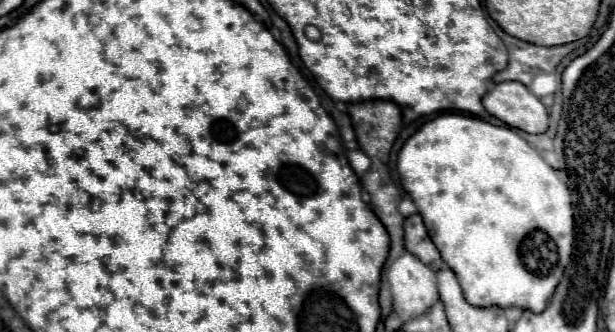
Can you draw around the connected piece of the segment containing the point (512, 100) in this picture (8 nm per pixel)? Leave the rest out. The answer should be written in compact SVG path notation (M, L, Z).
M497 83L483 97L483 107L505 125L525 133L545 133L549 127L545 105L523 83Z

